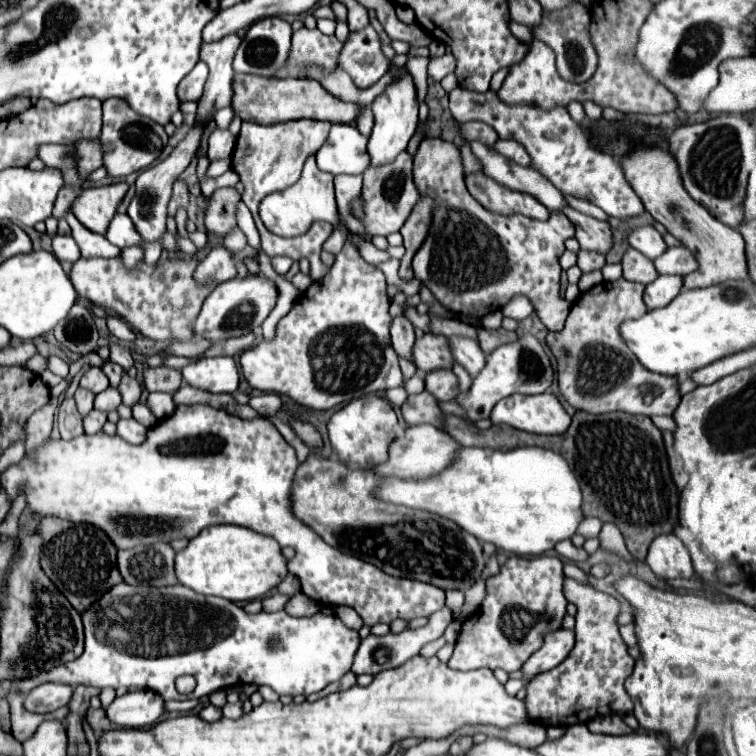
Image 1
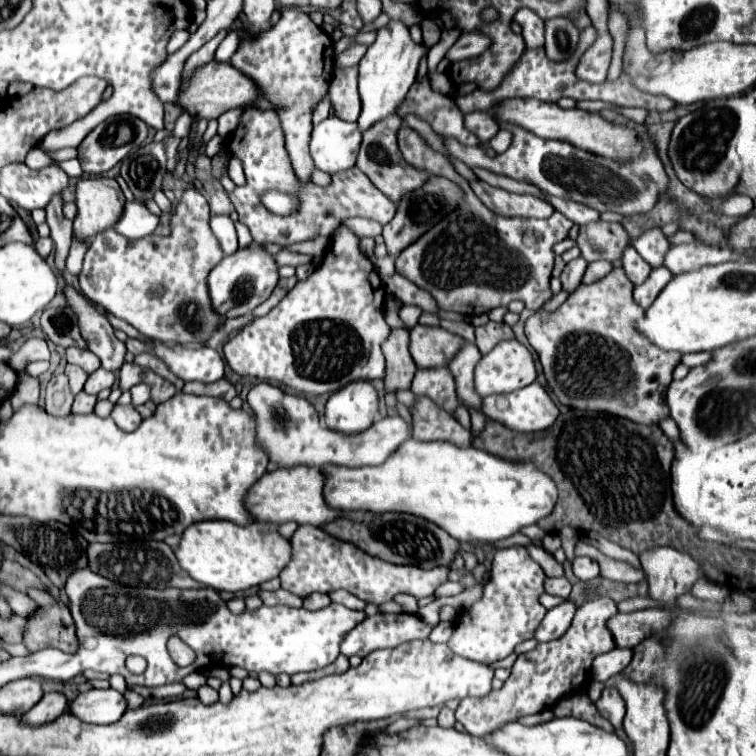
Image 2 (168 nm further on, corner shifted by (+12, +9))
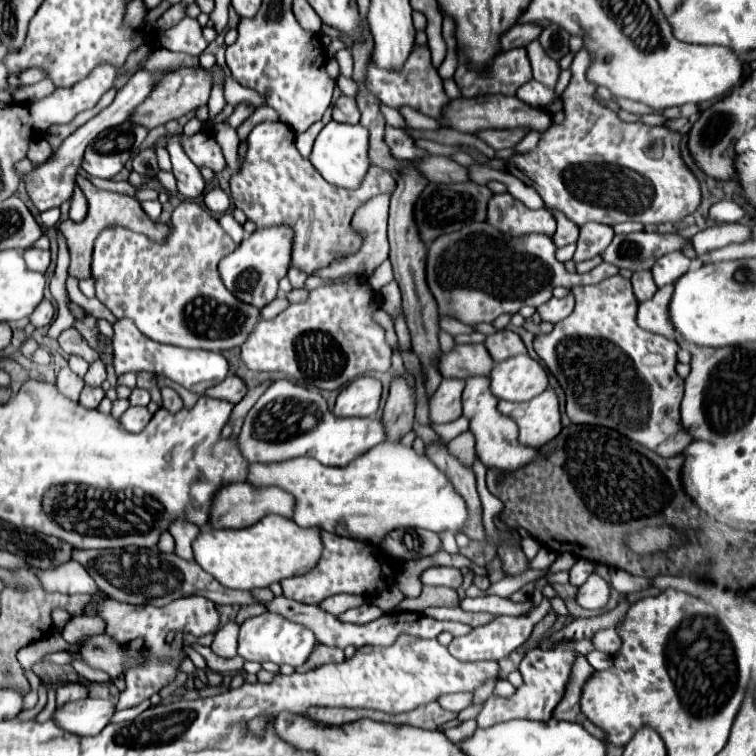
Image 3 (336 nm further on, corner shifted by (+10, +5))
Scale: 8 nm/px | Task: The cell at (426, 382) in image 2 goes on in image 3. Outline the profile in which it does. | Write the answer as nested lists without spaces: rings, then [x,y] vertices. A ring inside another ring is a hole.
[[[444,379],[430,399],[430,419],[432,423],[450,423],[462,415],[462,391],[466,381]]]

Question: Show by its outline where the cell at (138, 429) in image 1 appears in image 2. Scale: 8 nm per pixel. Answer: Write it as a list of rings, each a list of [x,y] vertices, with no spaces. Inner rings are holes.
[[[114,405],[114,411],[110,417],[122,431],[134,431],[142,421],[142,417],[134,407],[124,407],[124,405]]]

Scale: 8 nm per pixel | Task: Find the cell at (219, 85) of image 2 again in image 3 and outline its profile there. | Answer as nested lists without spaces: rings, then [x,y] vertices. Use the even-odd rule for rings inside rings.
[[[176,69],[176,71],[160,73],[158,83],[154,85],[154,91],[148,95],[148,99],[146,99],[146,103],[142,103],[142,107],[134,109],[134,115],[130,115],[130,121],[138,123],[146,129],[154,129],[172,119],[180,119],[188,111],[194,111],[200,105],[208,103],[210,89],[212,89],[212,75],[204,69]]]

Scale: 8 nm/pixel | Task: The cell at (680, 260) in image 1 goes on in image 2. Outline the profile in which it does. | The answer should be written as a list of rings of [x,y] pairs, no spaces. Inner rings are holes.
[[[686,243],[686,245],[670,245],[668,253],[664,255],[664,267],[668,267],[674,275],[680,275],[680,273],[700,269],[704,265],[716,265],[734,259],[744,259],[744,255],[736,255],[728,247],[720,249],[720,247]]]

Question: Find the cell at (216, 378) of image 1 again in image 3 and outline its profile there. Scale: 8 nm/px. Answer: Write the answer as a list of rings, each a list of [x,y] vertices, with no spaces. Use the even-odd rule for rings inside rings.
[[[118,319],[114,323],[114,369],[118,375],[122,373],[138,373],[138,371],[148,371],[152,375],[164,375],[182,387],[190,391],[192,385],[196,383],[206,383],[206,385],[218,385],[226,375],[228,375],[228,361],[222,357],[222,353],[216,351],[204,351],[204,349],[182,349],[174,345],[164,345],[148,339],[144,333],[138,331],[132,319]]]

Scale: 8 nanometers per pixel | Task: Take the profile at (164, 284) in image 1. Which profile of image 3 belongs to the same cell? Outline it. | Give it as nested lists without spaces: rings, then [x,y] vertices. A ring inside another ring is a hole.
[[[182,201],[178,205],[178,217],[172,219],[172,233],[164,243],[154,243],[146,235],[126,227],[106,227],[94,243],[92,277],[96,281],[96,297],[114,313],[114,317],[134,319],[136,327],[152,341],[208,351],[240,347],[260,323],[260,309],[236,299],[220,279],[218,263],[234,249],[236,243],[230,235],[226,235],[220,223],[196,201]]]

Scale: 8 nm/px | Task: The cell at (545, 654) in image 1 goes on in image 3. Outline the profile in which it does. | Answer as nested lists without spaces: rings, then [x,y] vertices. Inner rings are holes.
[[[596,573],[588,577],[588,581],[578,589],[578,603],[584,605],[586,609],[598,609],[608,603],[608,593],[610,585]]]

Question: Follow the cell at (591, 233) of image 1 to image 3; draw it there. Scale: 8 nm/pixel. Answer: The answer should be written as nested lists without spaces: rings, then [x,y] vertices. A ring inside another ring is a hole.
[[[628,233],[616,235],[610,247],[602,253],[604,261],[630,271],[652,269],[656,259],[668,255],[670,251],[682,251],[690,245],[690,239],[684,239],[678,233]]]

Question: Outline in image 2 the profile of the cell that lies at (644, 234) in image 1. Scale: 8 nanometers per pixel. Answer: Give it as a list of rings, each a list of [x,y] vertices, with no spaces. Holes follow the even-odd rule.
[[[654,227],[654,229],[646,229],[638,239],[634,239],[632,247],[652,267],[660,267],[662,265],[662,259],[664,259],[664,253],[668,251],[670,243],[666,241],[664,233],[658,227]]]

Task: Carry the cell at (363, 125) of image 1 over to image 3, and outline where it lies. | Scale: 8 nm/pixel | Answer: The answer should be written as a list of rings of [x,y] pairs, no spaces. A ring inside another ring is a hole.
[[[340,97],[332,109],[332,119],[338,123],[358,123],[360,121],[360,111],[358,105],[352,97]]]

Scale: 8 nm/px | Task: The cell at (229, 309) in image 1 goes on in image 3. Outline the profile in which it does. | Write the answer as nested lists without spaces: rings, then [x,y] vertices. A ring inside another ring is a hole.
[[[264,227],[264,229],[256,229],[248,239],[244,239],[230,255],[226,255],[220,265],[220,277],[226,285],[226,289],[232,295],[238,295],[240,301],[256,305],[258,309],[262,309],[264,305],[268,305],[272,299],[276,299],[276,291],[278,291],[278,281],[282,277],[286,277],[288,269],[290,269],[290,247],[292,247],[292,231],[290,227]]]

